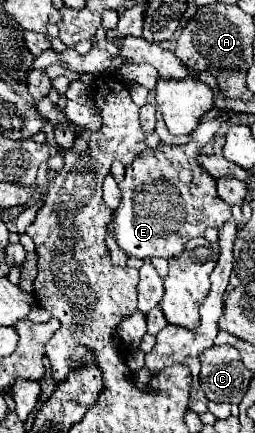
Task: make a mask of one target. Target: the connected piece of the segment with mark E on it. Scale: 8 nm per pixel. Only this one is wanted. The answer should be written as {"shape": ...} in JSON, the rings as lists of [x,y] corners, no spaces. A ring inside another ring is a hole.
{"shape":[[[226,118],[202,123],[186,145],[170,147],[158,143],[158,147],[146,149],[126,167],[126,177],[120,183],[122,203],[116,209],[112,223],[114,237],[128,257],[178,257],[192,237],[202,237],[208,227],[220,229],[224,221],[230,219],[230,205],[220,201],[216,179],[196,163],[196,153],[214,137]]]}

